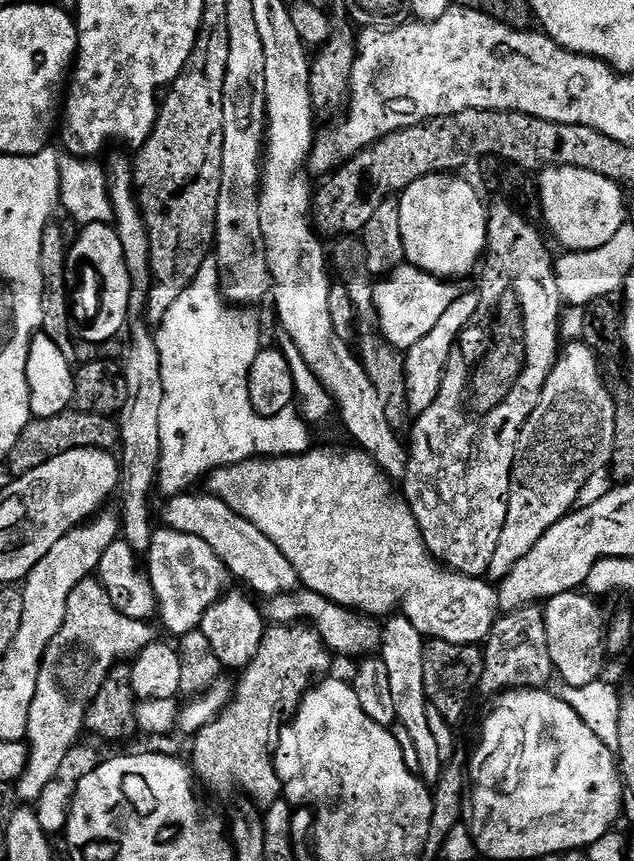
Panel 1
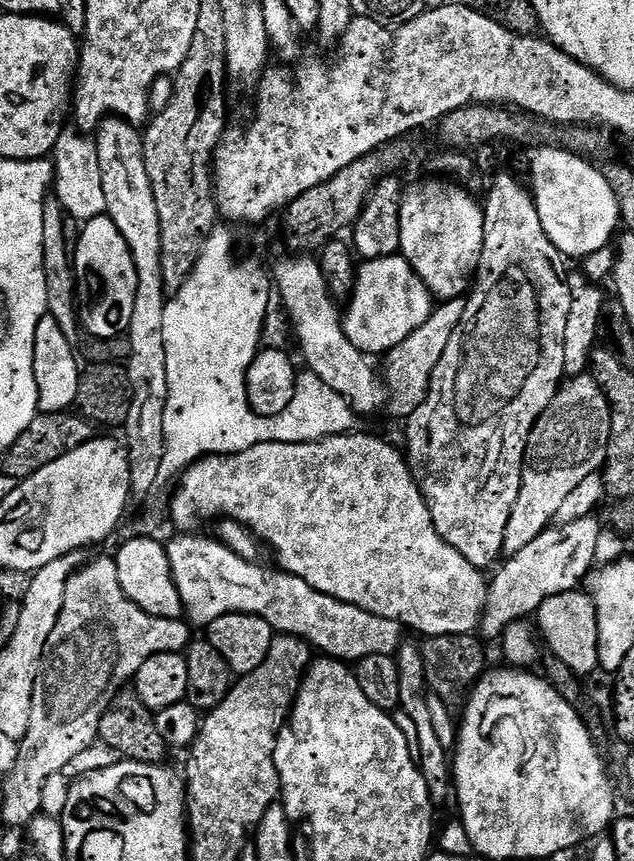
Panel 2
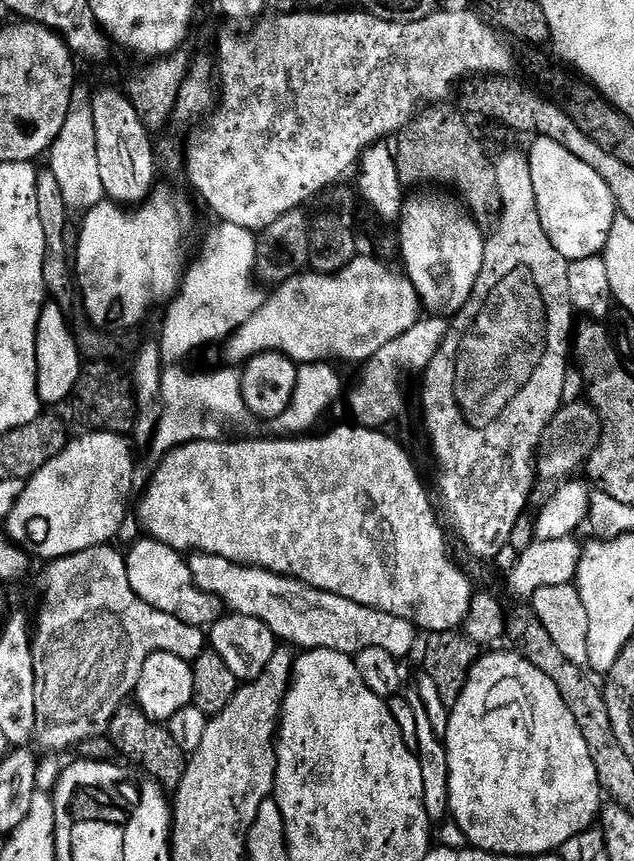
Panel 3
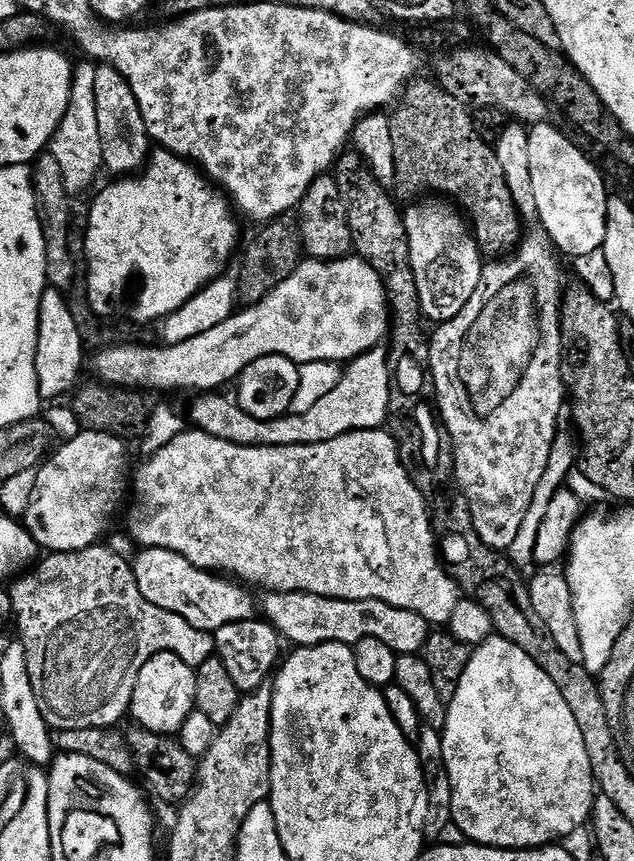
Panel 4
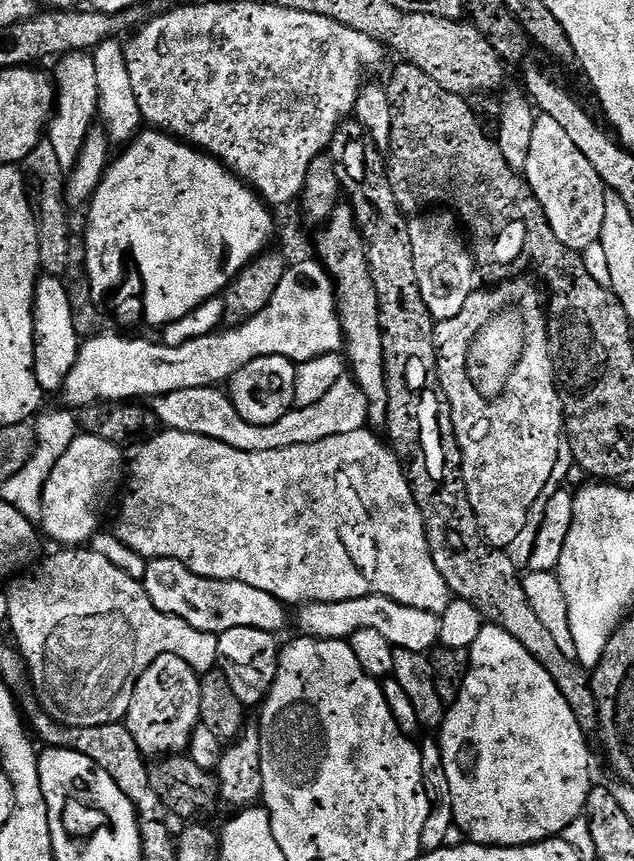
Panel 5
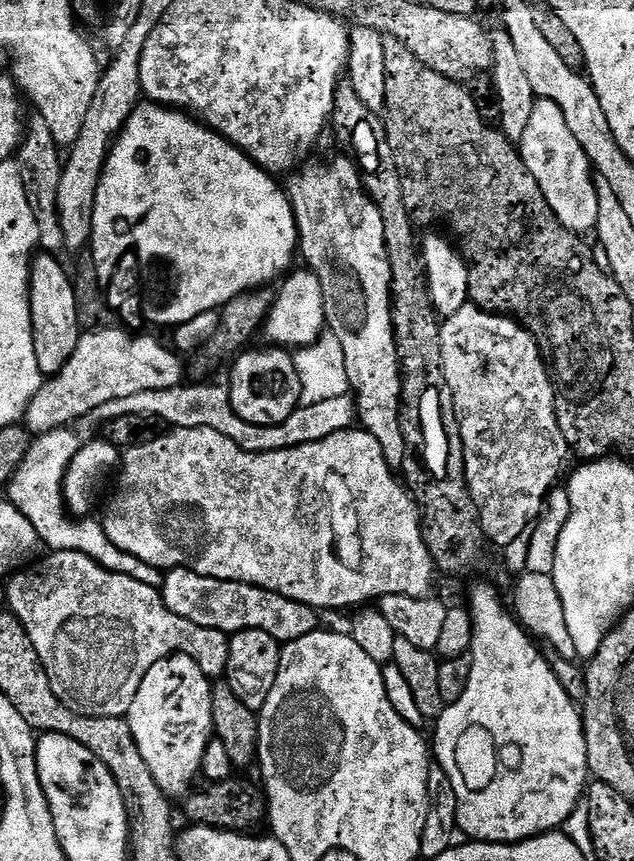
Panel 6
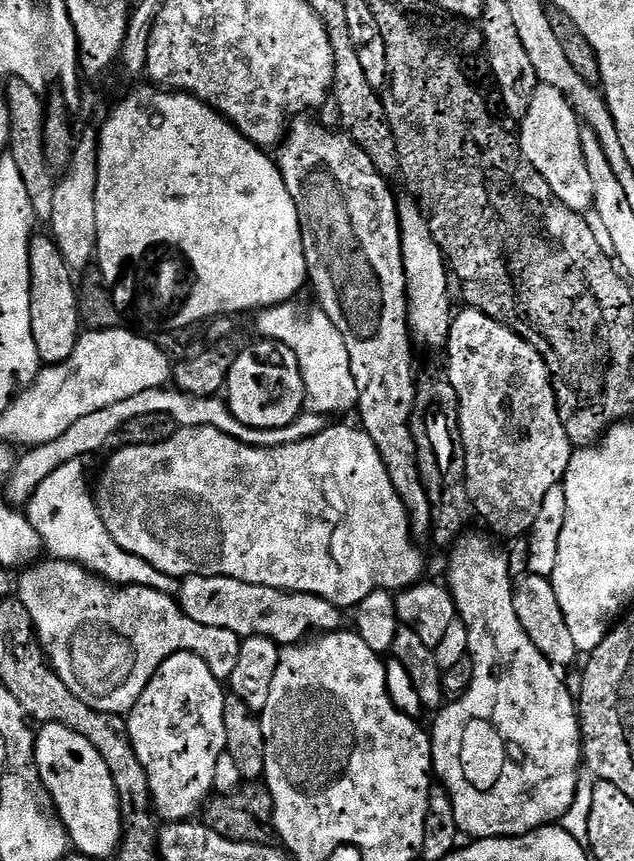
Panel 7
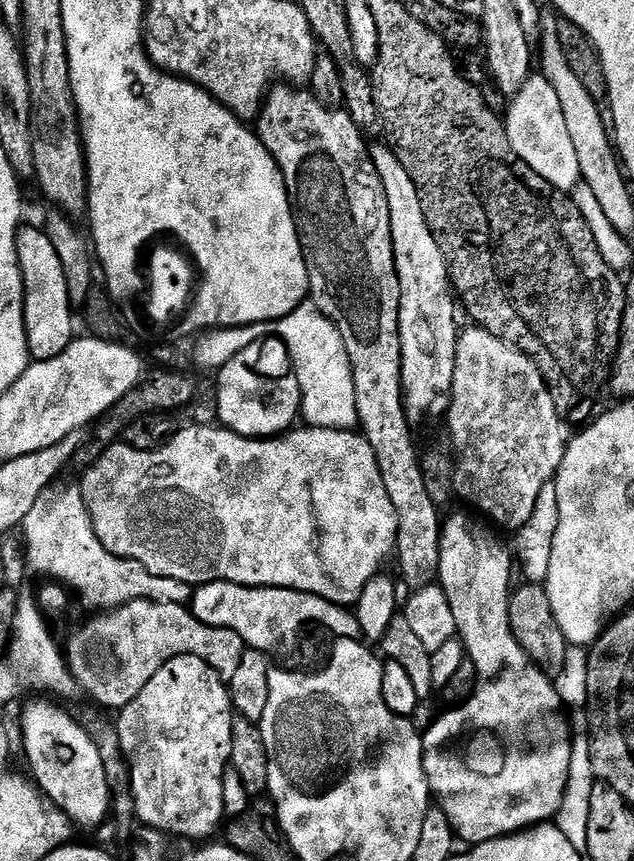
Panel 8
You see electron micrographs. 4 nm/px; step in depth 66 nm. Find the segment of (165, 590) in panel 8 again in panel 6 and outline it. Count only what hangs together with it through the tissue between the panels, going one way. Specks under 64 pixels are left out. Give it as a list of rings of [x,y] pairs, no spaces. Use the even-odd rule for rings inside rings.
[[[71,427],[55,428],[41,432],[28,445],[28,457],[16,472],[11,484],[6,489],[6,496],[15,504],[34,526],[37,537],[49,544],[52,552],[81,552],[106,570],[121,572],[138,582],[146,582],[151,588],[160,588],[162,584],[161,569],[152,568],[146,562],[123,552],[105,534],[103,523],[93,518],[76,519],[66,511],[64,503],[64,479],[68,473],[68,463],[76,456],[82,441]]]

